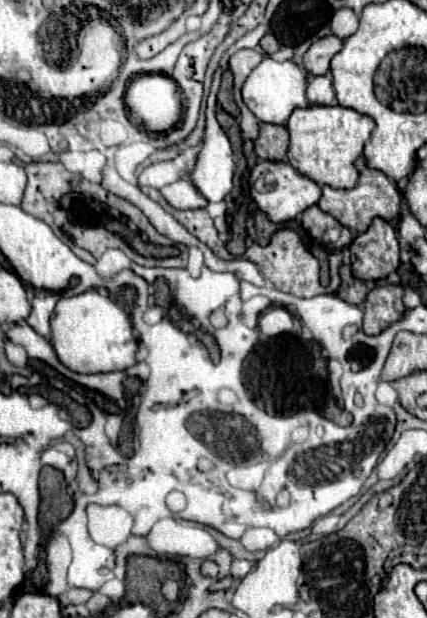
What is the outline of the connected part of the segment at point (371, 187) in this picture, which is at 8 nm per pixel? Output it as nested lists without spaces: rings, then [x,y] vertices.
[[[359,157],[355,161],[355,167],[359,171],[359,181],[357,181],[357,187],[353,189],[331,189],[329,185],[323,185],[321,187],[321,199],[319,199],[319,207],[333,215],[341,225],[349,227],[349,229],[355,229],[357,233],[363,233],[369,225],[371,225],[371,219],[373,217],[383,217],[391,223],[397,225],[397,219],[399,219],[399,205],[401,205],[401,197],[397,193],[397,187],[391,179],[387,179],[385,173],[377,171],[377,169],[369,169],[365,165],[365,159]]]

